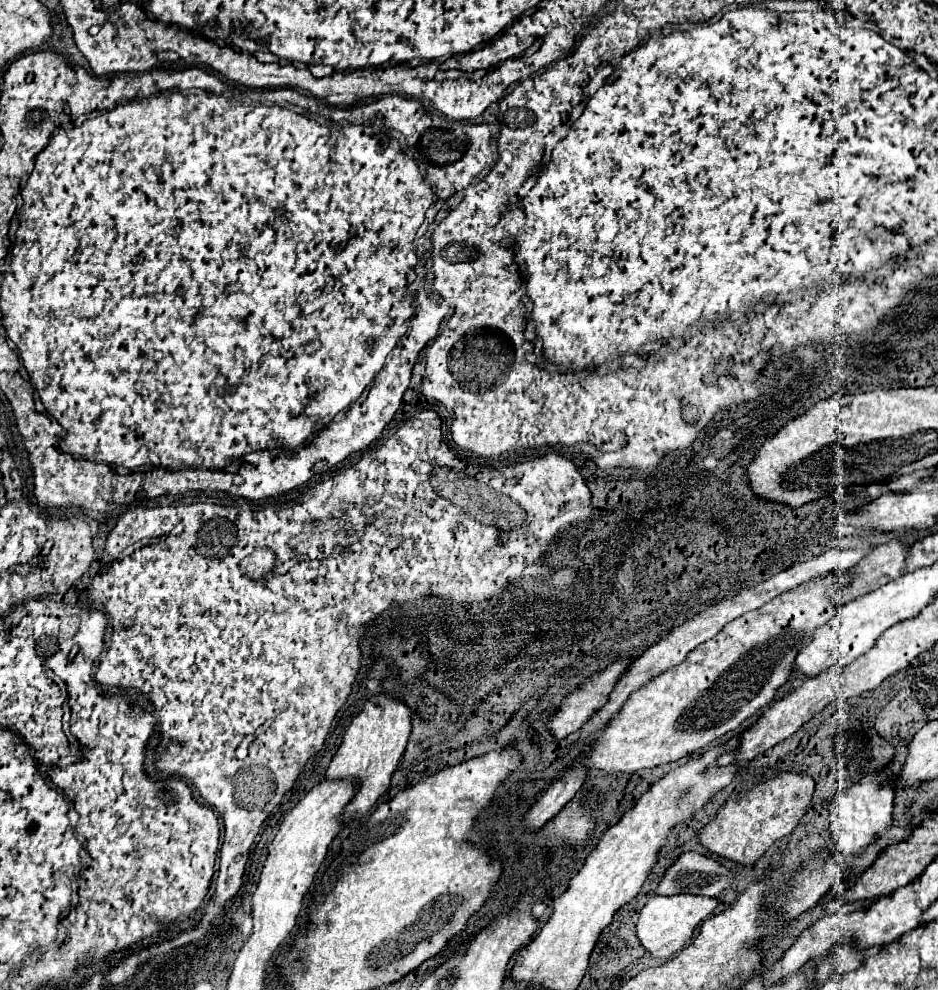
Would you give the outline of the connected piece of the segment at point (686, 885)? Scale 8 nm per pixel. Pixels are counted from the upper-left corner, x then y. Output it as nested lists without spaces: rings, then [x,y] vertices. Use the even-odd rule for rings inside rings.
[[[684,853],[666,871],[656,893],[658,895],[692,893],[692,895],[718,897],[734,881],[736,871],[728,869],[724,863],[702,853]]]

